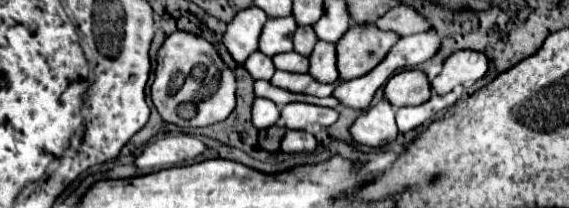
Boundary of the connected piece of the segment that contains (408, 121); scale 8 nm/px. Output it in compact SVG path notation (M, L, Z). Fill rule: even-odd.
M450 91L446 95L438 95L434 93L426 103L416 105L416 107L400 107L396 109L396 125L400 129L400 133L412 131L416 127L420 127L424 121L432 119L438 111L454 105L458 99L458 91Z

